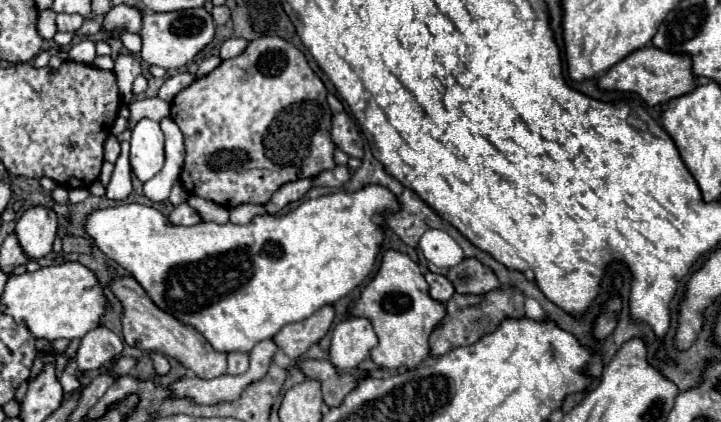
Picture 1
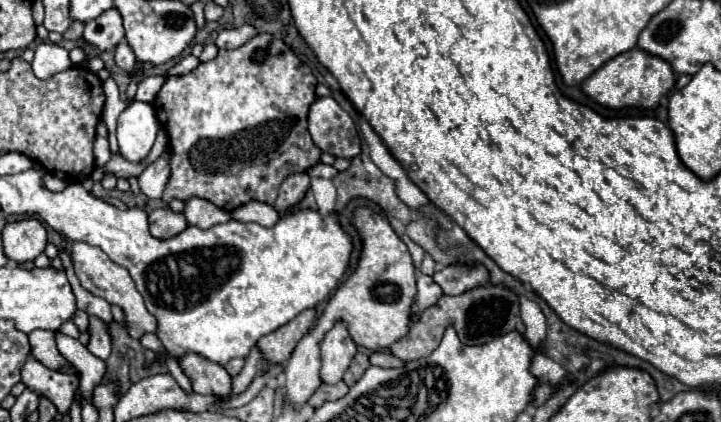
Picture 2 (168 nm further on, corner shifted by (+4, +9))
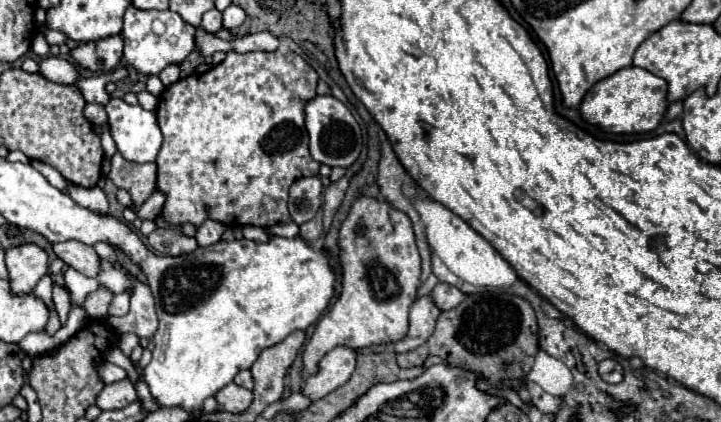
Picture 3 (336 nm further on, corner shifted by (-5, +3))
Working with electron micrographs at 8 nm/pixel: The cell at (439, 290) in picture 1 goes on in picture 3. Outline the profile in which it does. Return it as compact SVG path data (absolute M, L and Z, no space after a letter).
M429 295L419 297L409 313L409 333L405 339L395 343L395 353L405 353L423 345L431 337L439 313L441 309L437 309L437 305L429 301Z

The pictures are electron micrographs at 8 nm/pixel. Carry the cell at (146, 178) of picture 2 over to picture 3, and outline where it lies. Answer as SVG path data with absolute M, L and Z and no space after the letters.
M155 191L143 205L141 205L141 209L139 209L139 217L141 219L157 219L159 215L161 215L161 211L163 211L163 205L165 205L165 193L161 193L161 191Z

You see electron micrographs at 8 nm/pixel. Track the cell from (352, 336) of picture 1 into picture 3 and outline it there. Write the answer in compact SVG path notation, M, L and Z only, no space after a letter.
M337 347L331 349L321 361L319 361L319 373L313 377L307 377L303 383L303 393L311 397L313 401L327 397L331 391L339 389L349 381L349 377L355 371L357 353L351 347Z

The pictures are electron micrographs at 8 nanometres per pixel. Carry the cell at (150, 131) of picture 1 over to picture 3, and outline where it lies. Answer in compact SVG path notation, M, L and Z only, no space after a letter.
M117 97L109 99L105 111L117 151L127 161L147 163L157 159L163 137L155 111L145 111L141 105L129 105Z

